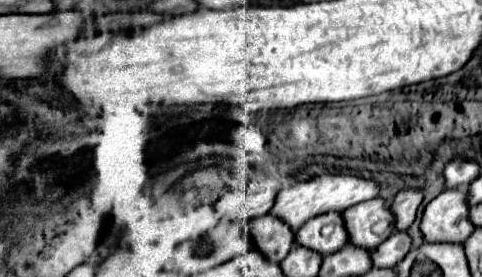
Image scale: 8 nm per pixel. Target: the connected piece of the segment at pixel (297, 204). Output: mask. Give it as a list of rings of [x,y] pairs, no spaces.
[[[321,175],[315,177],[311,181],[299,183],[295,187],[283,189],[277,193],[273,207],[269,209],[269,215],[279,215],[279,219],[289,225],[291,231],[297,231],[301,225],[305,225],[309,219],[329,213],[329,211],[345,211],[347,207],[353,207],[357,203],[369,201],[377,195],[379,187],[373,181],[361,179],[361,177],[353,177],[353,175]]]

